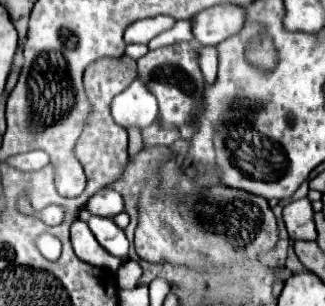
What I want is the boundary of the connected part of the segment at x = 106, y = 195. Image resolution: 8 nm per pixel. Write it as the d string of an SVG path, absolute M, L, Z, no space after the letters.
M104 188L104 190L98 190L92 198L88 198L84 208L94 216L114 218L116 214L120 214L124 210L124 200L116 190Z

